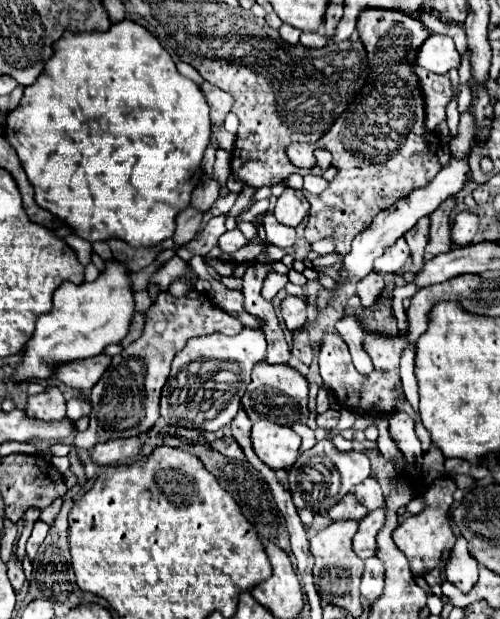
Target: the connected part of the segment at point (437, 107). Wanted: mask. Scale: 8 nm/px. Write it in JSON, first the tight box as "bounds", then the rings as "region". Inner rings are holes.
{"bounds":[414,65,454,129],"region":[[[414,65],[414,71],[420,77],[420,85],[426,97],[426,125],[436,129],[436,125],[446,119],[446,105],[454,97],[452,83],[446,75],[434,75],[418,65]]]}

